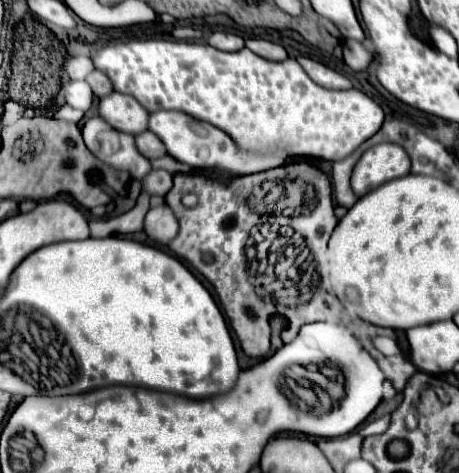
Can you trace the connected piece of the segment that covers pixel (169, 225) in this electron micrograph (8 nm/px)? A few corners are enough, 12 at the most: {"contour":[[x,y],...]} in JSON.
{"contour":[[168,205],[148,211],[144,231],[158,243],[178,233],[178,221]]}

